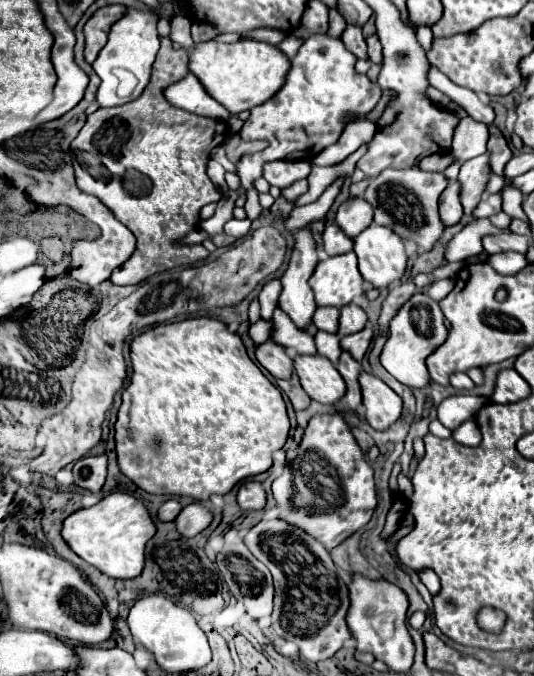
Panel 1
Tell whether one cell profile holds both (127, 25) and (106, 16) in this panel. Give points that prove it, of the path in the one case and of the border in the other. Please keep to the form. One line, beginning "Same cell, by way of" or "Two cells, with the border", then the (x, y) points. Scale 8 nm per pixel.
Two cells, with the border (92, 65), (100, 53), (102, 44), (108, 39), (112, 26), (125, 14), (125, 8)

